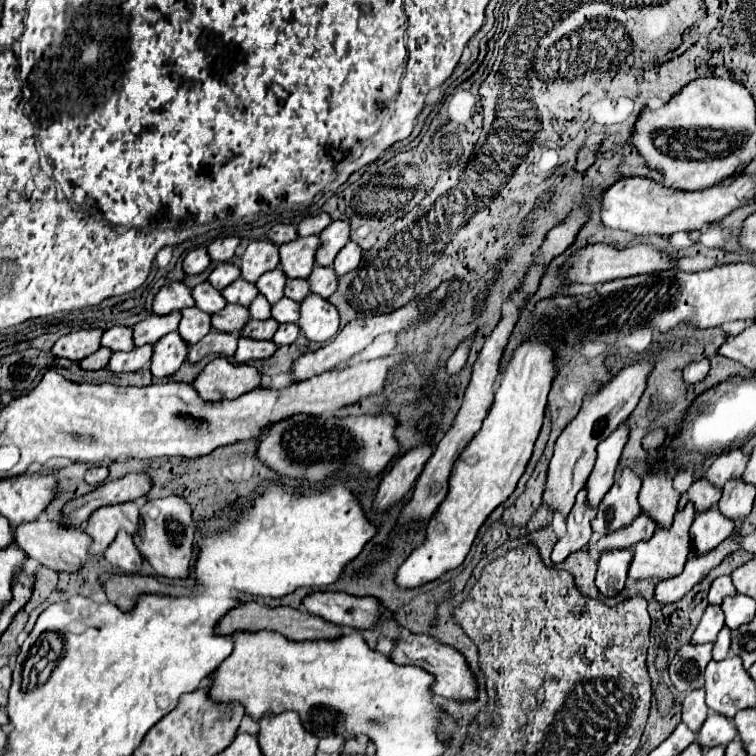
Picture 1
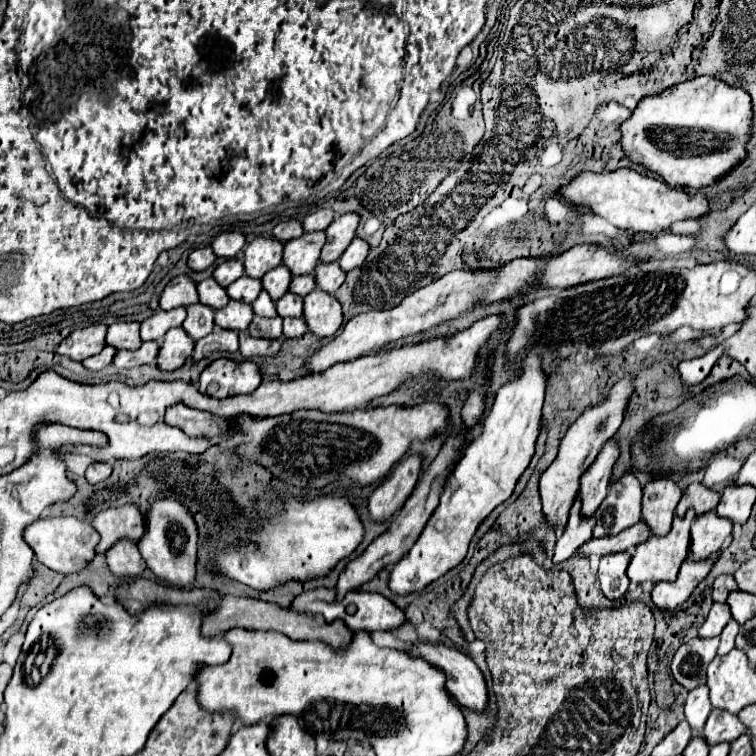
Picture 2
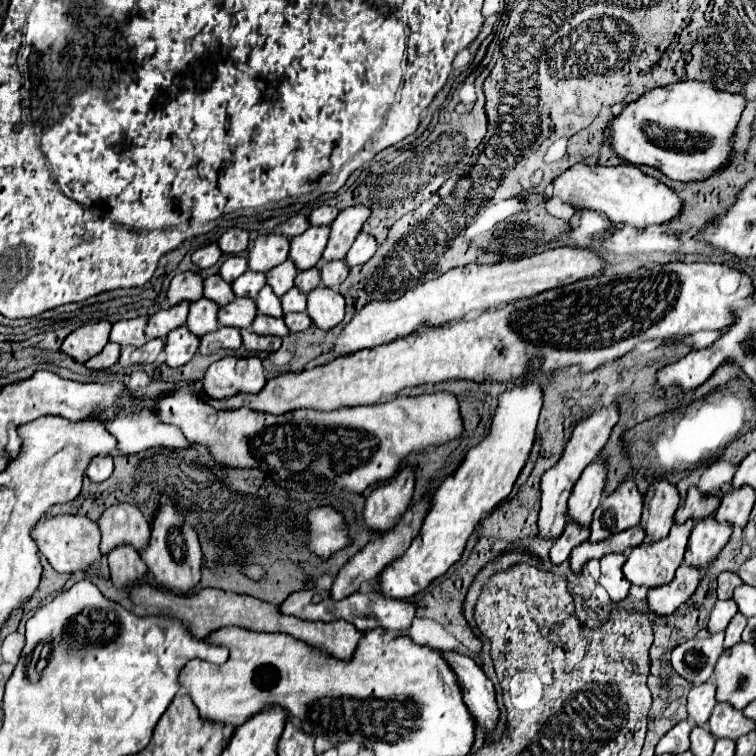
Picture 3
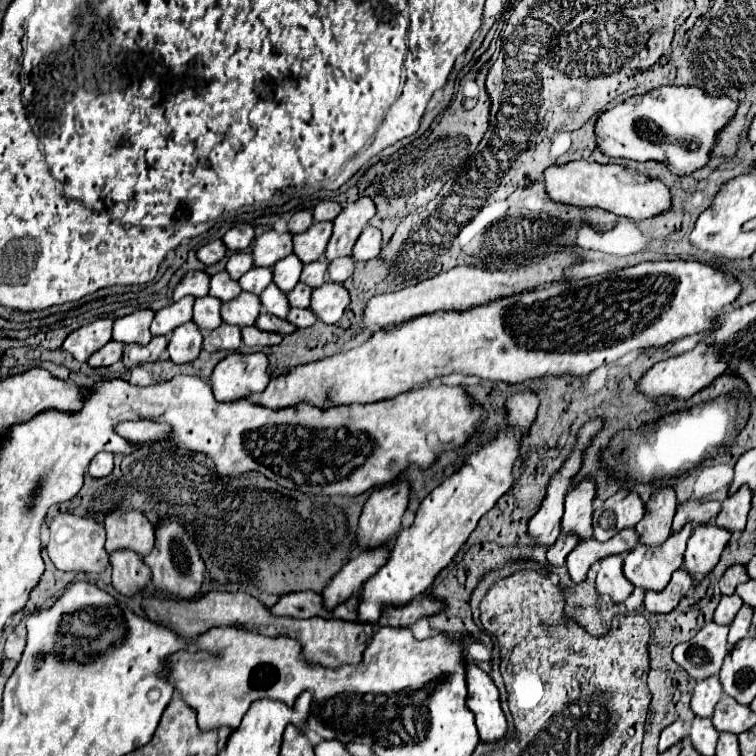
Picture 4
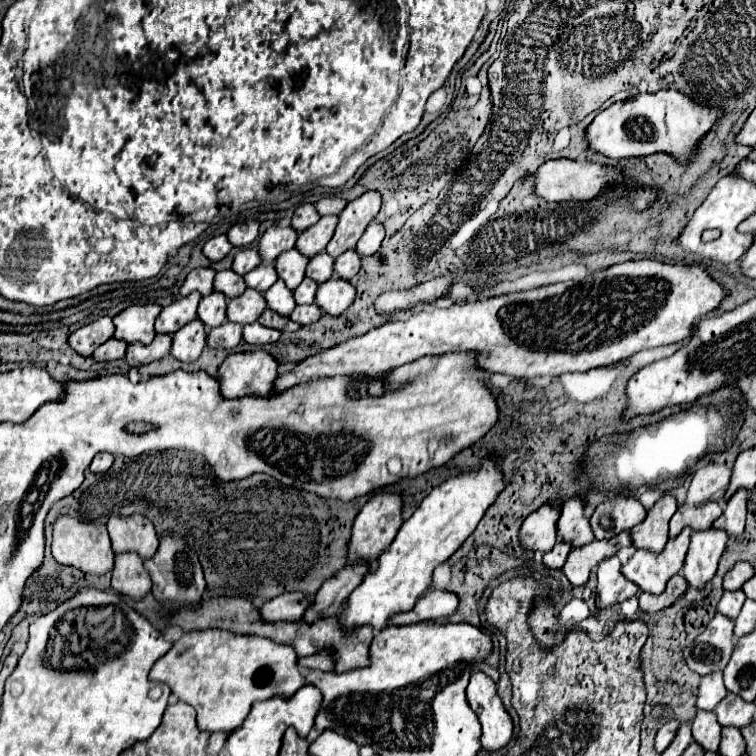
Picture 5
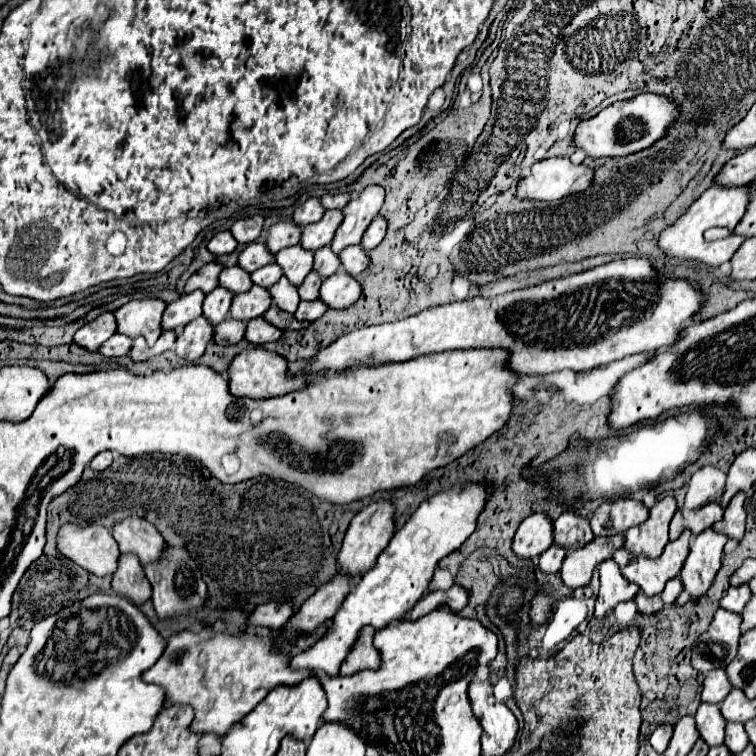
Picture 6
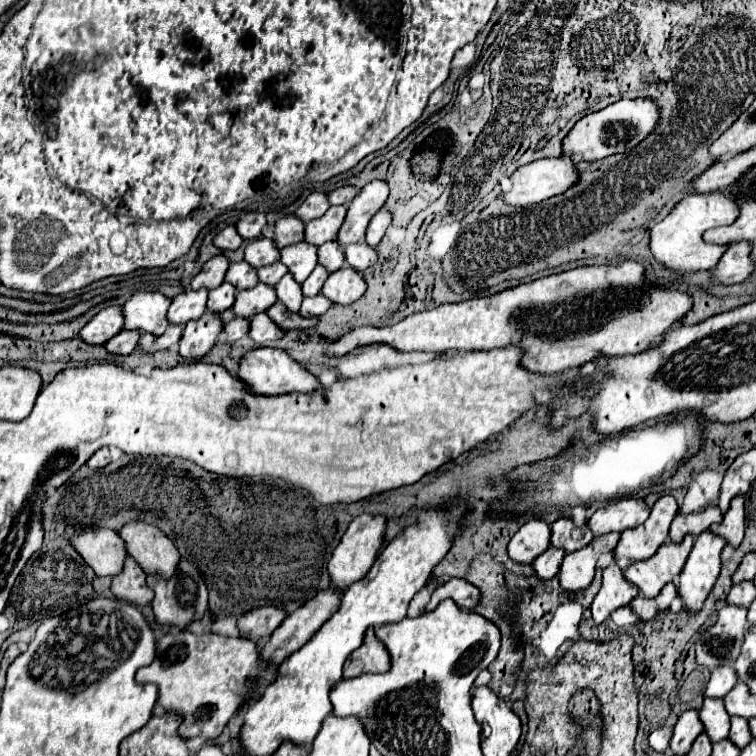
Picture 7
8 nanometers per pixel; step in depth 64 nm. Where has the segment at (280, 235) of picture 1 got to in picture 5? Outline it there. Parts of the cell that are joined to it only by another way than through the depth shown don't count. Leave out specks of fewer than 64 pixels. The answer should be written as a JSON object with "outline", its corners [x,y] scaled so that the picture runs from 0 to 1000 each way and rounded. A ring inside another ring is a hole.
{"outline":[[[397,270],[386,286],[386,302],[392,302],[394,307],[405,304],[407,299],[418,296],[423,291],[421,278],[415,275],[415,270]]]}

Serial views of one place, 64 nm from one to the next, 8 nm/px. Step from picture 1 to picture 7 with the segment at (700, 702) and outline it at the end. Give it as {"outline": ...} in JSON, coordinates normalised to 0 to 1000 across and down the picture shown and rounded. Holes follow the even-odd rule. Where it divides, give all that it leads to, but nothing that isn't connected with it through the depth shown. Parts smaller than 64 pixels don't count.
{"outline":[[[952,881],[942,886],[942,894],[934,905],[934,921],[939,923],[952,923],[960,921],[976,902],[974,886],[968,881]]]}

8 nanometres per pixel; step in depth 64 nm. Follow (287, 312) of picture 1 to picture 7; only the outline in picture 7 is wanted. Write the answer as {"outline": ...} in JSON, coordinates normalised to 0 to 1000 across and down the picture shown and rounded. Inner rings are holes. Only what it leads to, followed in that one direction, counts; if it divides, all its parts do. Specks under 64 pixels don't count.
{"outline":[[[421,349],[421,352],[415,354],[415,360],[413,360],[413,362],[402,370],[402,376],[399,376],[402,392],[418,392],[418,389],[426,384],[426,378],[429,378],[429,373],[431,373],[434,365],[437,365],[434,357]]]}

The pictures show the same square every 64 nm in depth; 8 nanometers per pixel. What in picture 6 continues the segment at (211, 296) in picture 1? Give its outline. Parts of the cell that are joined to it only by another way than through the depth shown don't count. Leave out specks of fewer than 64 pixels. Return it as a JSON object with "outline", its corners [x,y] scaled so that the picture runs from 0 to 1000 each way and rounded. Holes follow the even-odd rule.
{"outline":[[[312,349],[312,352],[296,354],[296,360],[291,362],[291,378],[315,389],[315,386],[328,386],[336,378],[336,373],[331,368],[331,360],[325,360],[320,352]]]}

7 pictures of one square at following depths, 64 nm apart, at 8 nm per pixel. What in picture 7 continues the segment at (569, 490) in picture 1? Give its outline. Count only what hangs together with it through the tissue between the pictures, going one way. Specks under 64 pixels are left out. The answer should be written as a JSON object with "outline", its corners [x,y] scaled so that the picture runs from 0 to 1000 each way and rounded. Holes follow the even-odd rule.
{"outline":[[[712,685],[698,688],[675,714],[672,735],[685,746],[704,746],[728,722],[728,696]]]}

